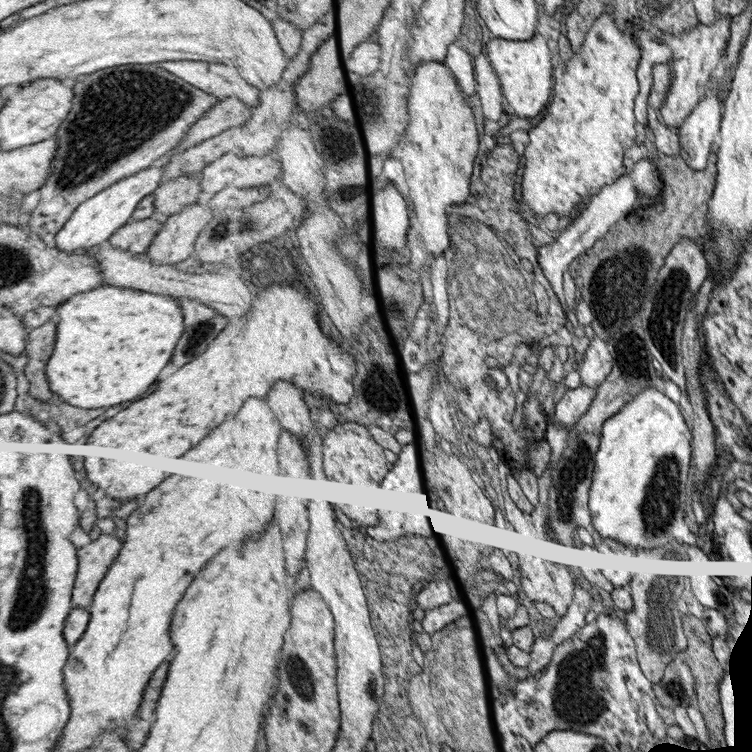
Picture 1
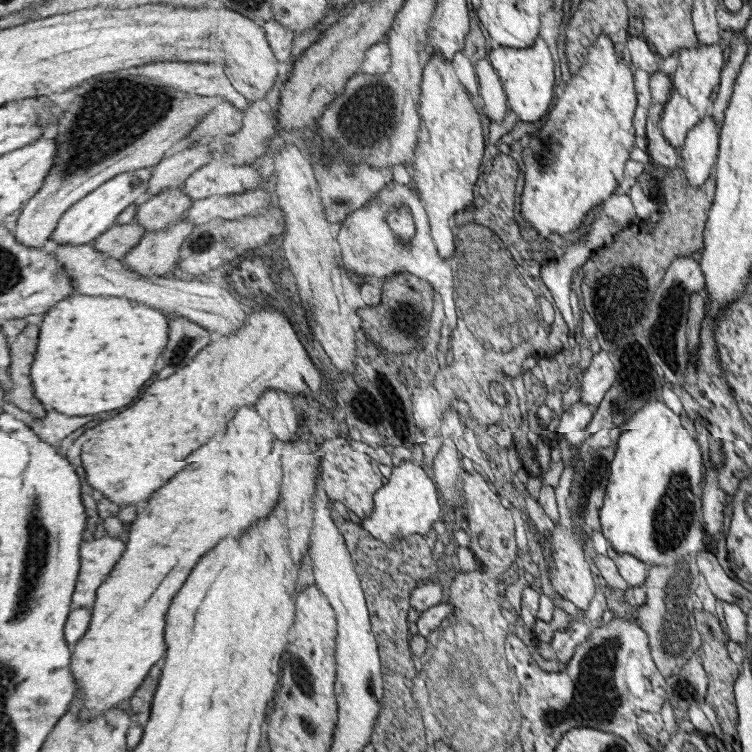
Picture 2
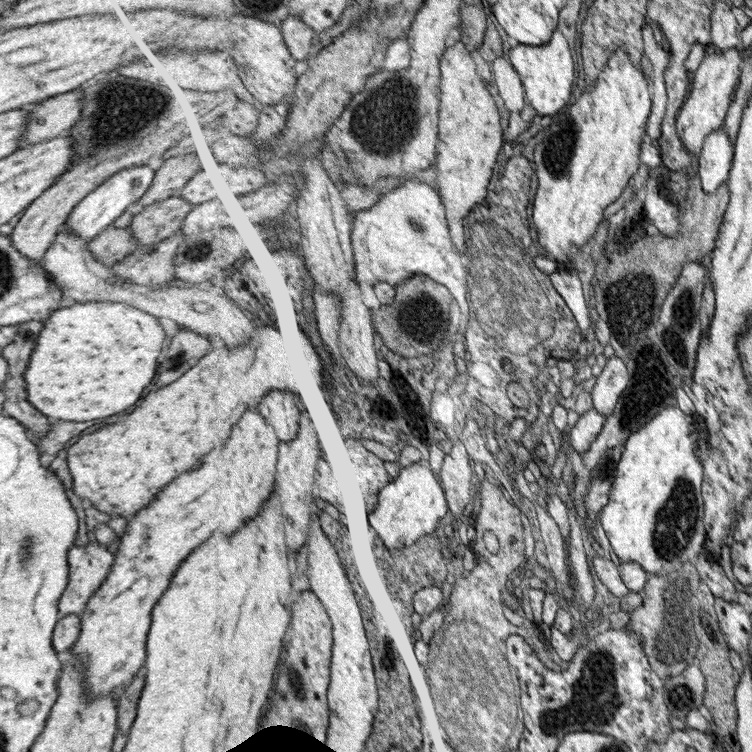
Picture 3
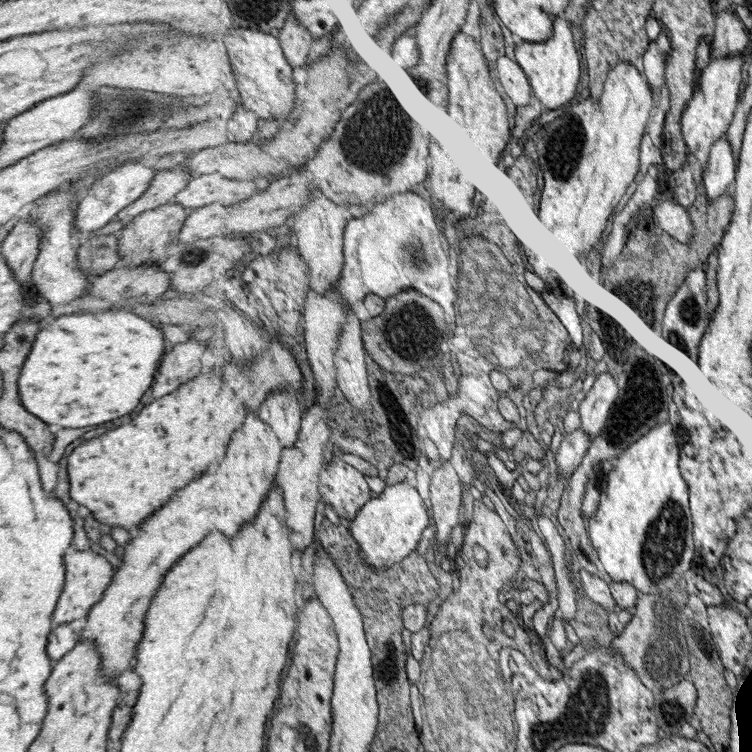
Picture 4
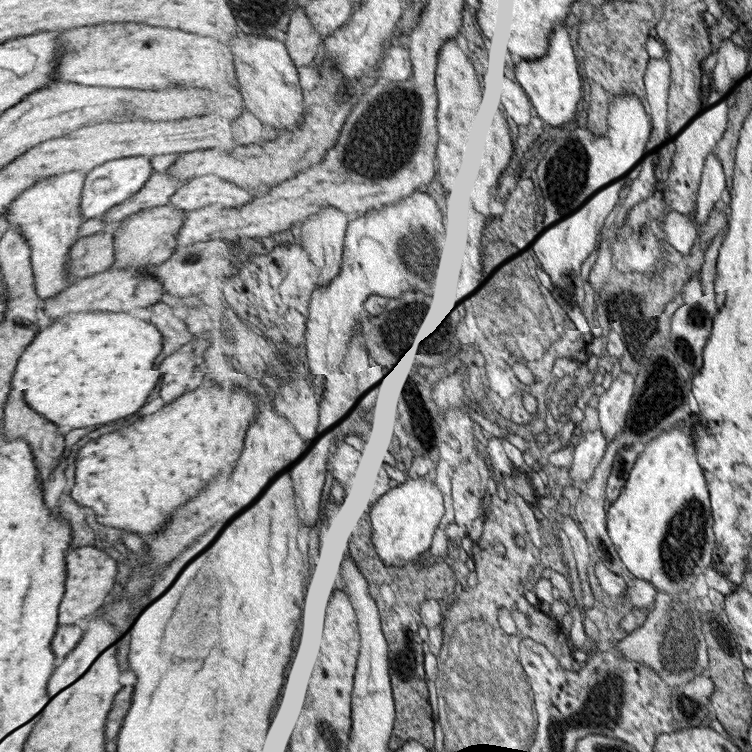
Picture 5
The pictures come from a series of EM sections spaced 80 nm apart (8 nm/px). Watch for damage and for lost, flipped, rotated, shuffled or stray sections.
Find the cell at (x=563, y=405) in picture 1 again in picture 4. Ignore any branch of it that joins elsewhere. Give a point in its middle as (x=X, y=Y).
(x=570, y=456)

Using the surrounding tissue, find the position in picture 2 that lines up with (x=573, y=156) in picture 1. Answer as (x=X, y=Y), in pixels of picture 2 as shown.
(x=571, y=163)

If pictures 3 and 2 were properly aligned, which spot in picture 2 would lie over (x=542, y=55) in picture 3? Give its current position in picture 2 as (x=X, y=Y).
(x=528, y=59)

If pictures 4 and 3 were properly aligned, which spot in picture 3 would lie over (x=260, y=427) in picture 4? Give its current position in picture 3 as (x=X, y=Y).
(x=263, y=421)

